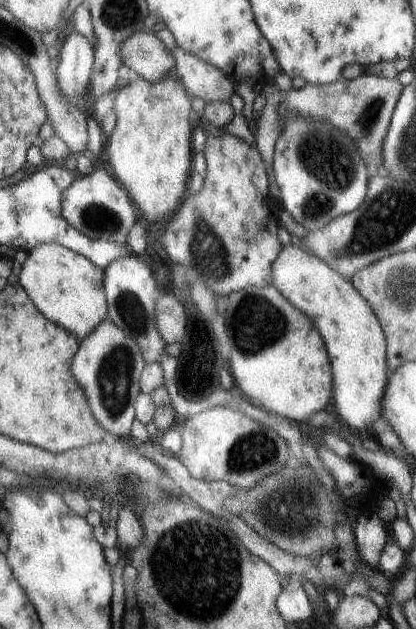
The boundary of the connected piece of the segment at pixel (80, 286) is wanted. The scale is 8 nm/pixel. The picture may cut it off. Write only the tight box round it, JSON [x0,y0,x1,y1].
[20,243,110,342]

